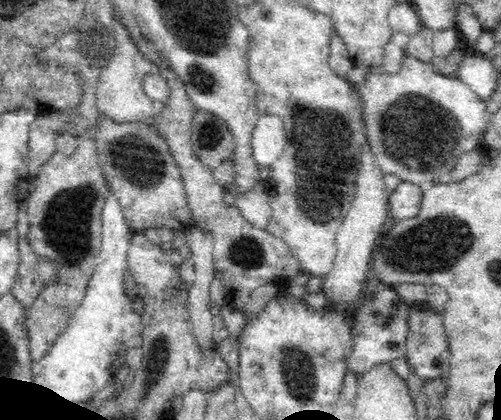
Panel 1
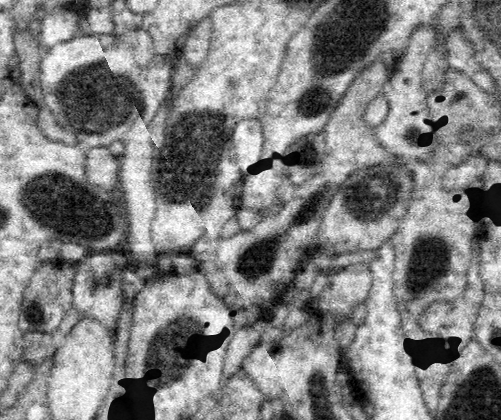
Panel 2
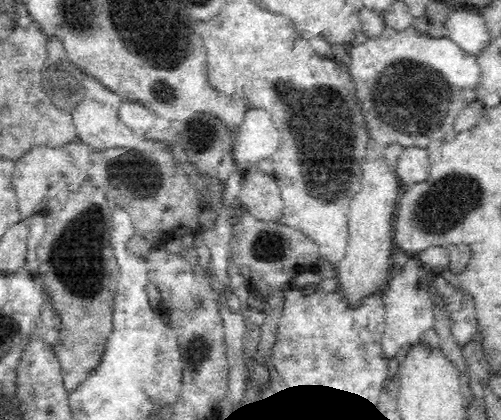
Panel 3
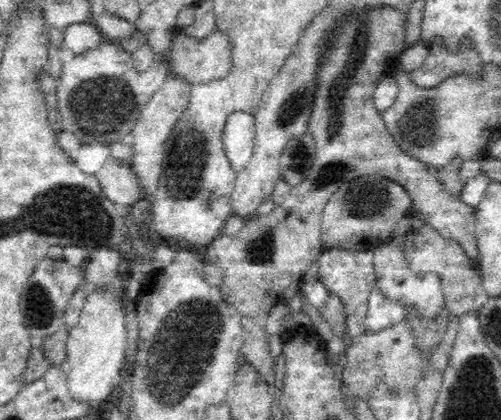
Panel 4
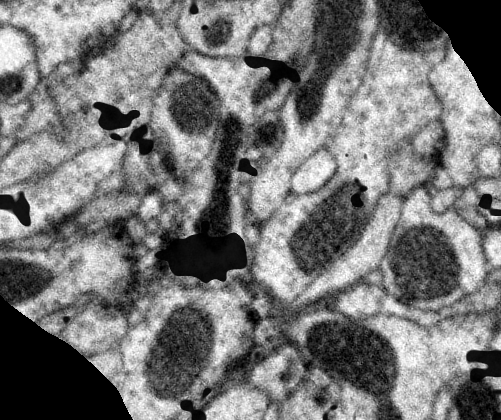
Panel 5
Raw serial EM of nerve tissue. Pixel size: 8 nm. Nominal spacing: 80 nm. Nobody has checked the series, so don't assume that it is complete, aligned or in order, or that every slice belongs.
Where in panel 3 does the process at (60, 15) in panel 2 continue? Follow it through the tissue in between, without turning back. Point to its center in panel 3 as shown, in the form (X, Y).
(468, 27)

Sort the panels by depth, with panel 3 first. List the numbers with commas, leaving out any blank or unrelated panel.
3, 1, 2, 5, 4

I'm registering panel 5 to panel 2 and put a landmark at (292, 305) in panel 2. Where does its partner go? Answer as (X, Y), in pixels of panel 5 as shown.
(157, 233)

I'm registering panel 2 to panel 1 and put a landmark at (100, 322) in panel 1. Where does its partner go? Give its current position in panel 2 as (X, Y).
(380, 355)

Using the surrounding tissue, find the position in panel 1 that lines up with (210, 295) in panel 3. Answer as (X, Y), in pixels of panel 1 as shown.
(187, 290)

